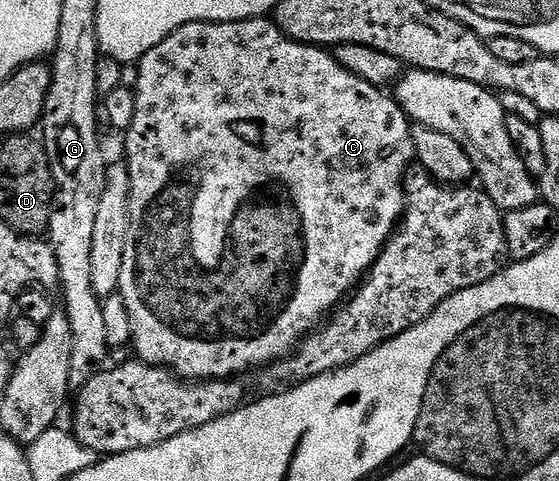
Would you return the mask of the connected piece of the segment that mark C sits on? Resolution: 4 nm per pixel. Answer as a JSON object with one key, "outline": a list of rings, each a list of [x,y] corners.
{"outline":[[[268,16],[262,18],[247,18],[241,22],[191,22],[182,28],[178,28],[162,44],[150,48],[150,52],[142,55],[138,63],[138,84],[136,85],[136,103],[138,112],[134,112],[134,124],[123,135],[124,154],[128,175],[130,176],[130,188],[132,197],[129,201],[130,228],[126,240],[126,256],[122,260],[122,276],[120,277],[119,293],[124,298],[126,308],[132,317],[132,342],[136,346],[135,357],[142,362],[148,362],[152,366],[163,366],[179,374],[185,380],[232,380],[237,376],[244,376],[247,370],[255,366],[267,368],[273,362],[287,358],[313,330],[317,329],[325,321],[326,316],[331,315],[355,291],[356,287],[364,281],[372,265],[378,260],[378,256],[384,251],[384,245],[389,238],[396,233],[397,225],[404,217],[406,205],[406,189],[404,190],[404,177],[408,174],[408,165],[413,165],[416,149],[412,139],[412,126],[403,108],[396,103],[391,93],[385,92],[379,86],[366,84],[358,76],[354,76],[346,70],[336,59],[335,53],[319,46],[307,46],[286,37],[278,28],[278,24]]]}

